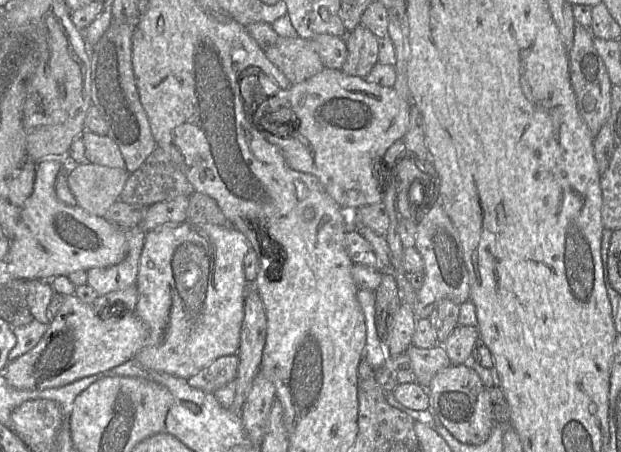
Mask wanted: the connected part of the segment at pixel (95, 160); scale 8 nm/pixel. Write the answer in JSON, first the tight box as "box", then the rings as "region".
{"box":[81,130,125,168],"region":[[[85,130],[81,136],[88,162],[110,168],[125,168],[123,156],[110,137],[100,136],[89,130]]]}

